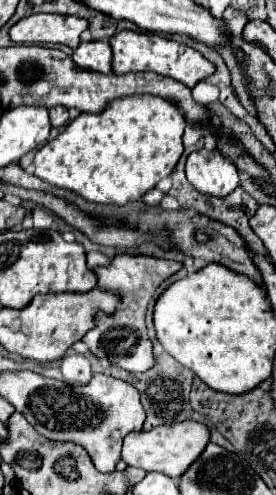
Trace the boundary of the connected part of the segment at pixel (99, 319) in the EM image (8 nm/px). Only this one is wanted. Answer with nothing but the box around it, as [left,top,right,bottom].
[84,253,182,373]

